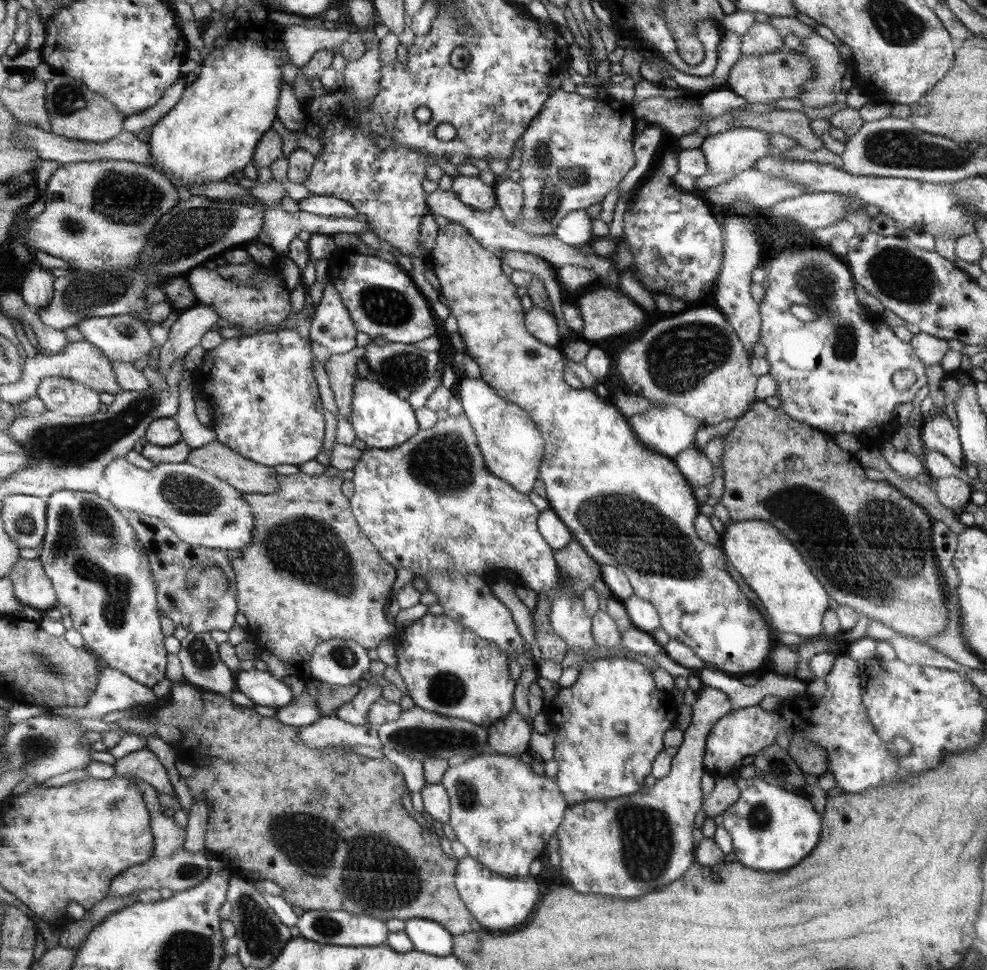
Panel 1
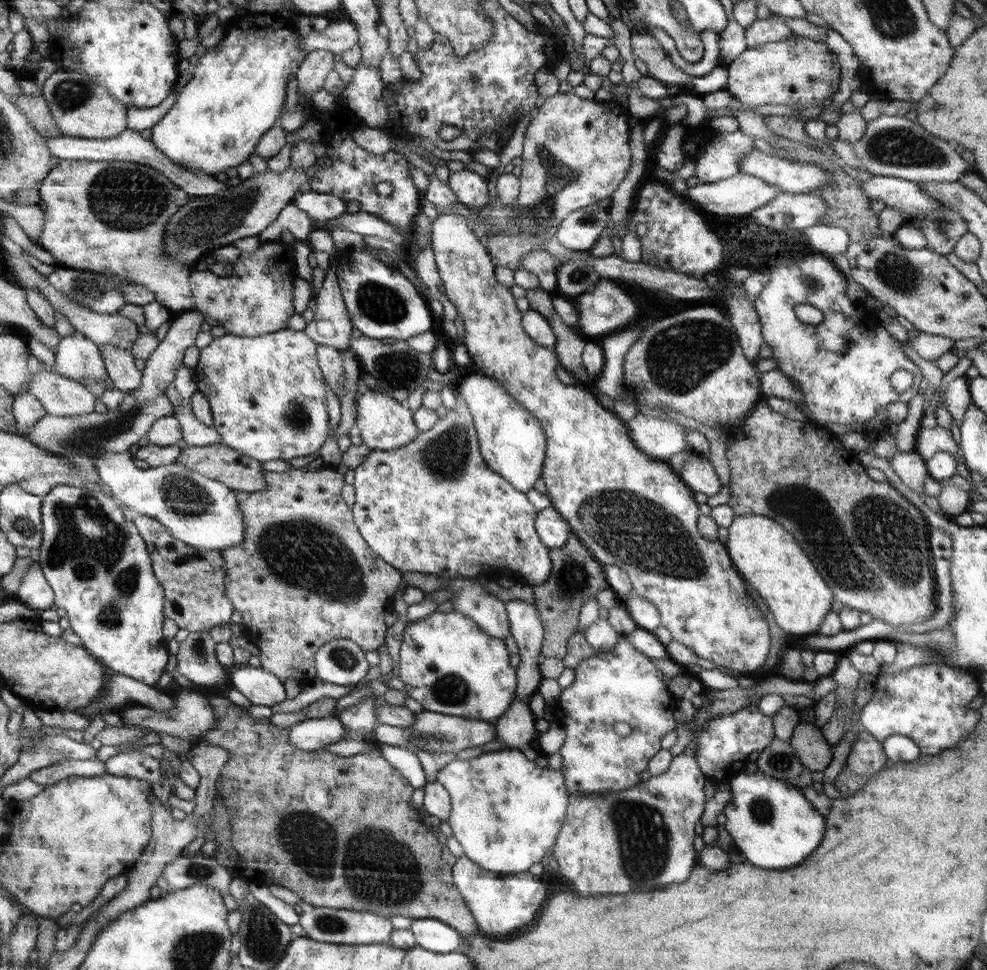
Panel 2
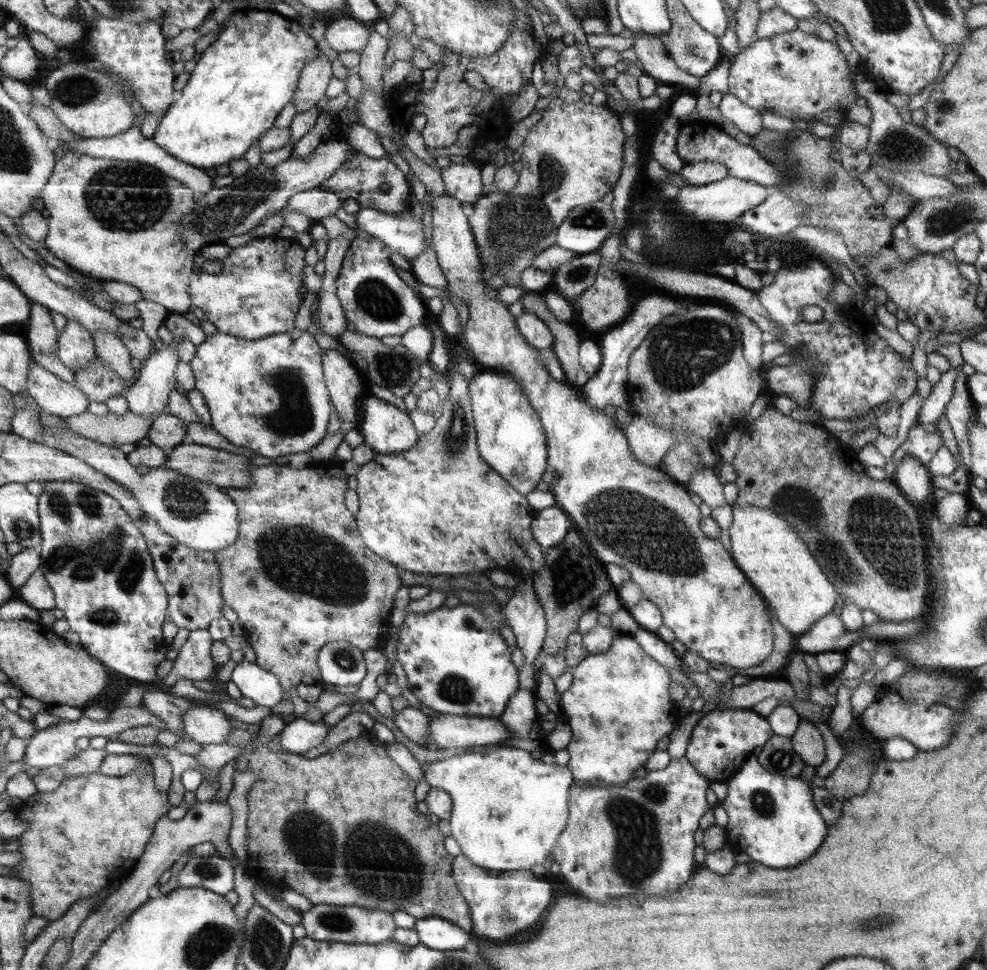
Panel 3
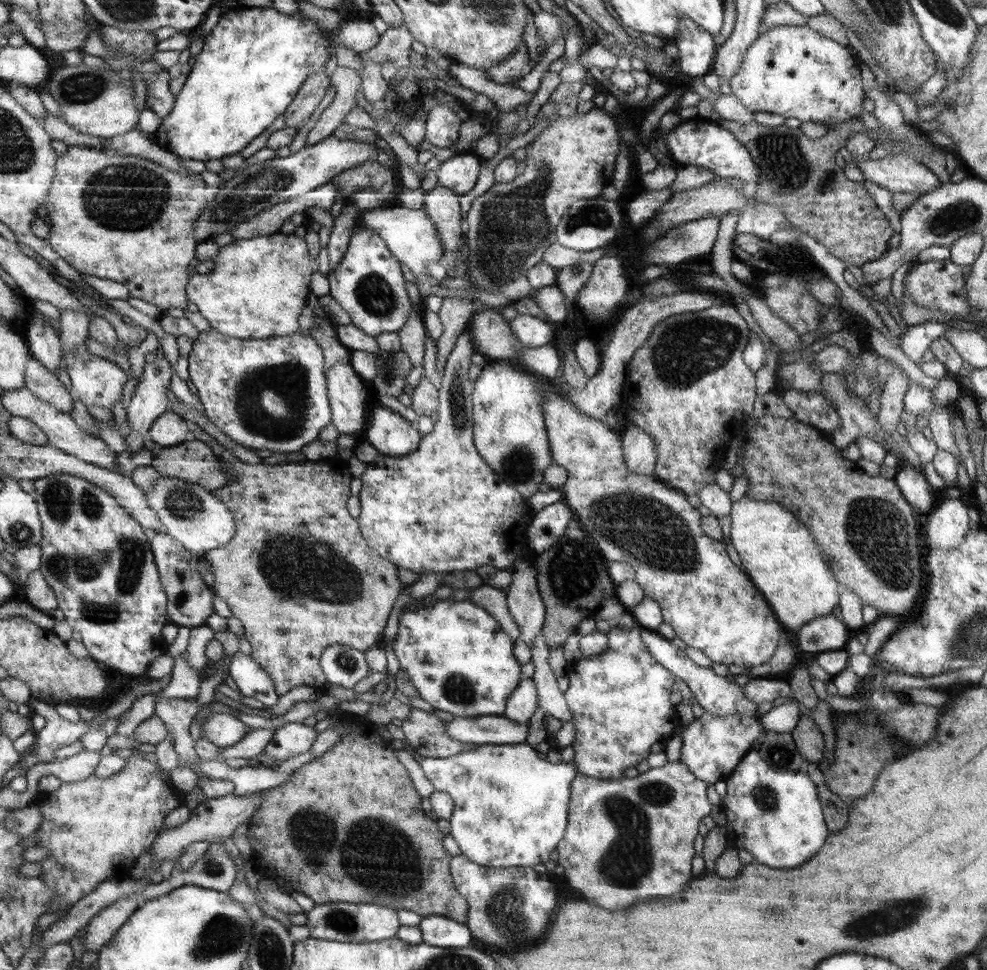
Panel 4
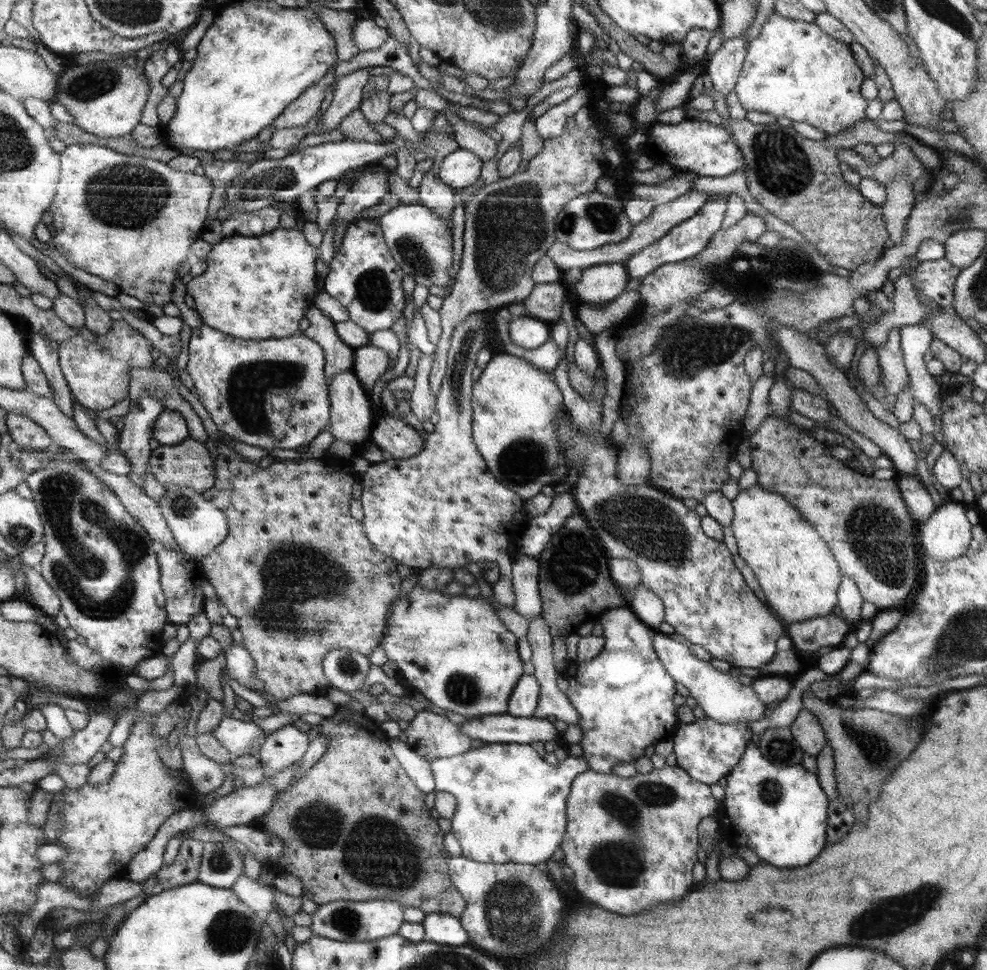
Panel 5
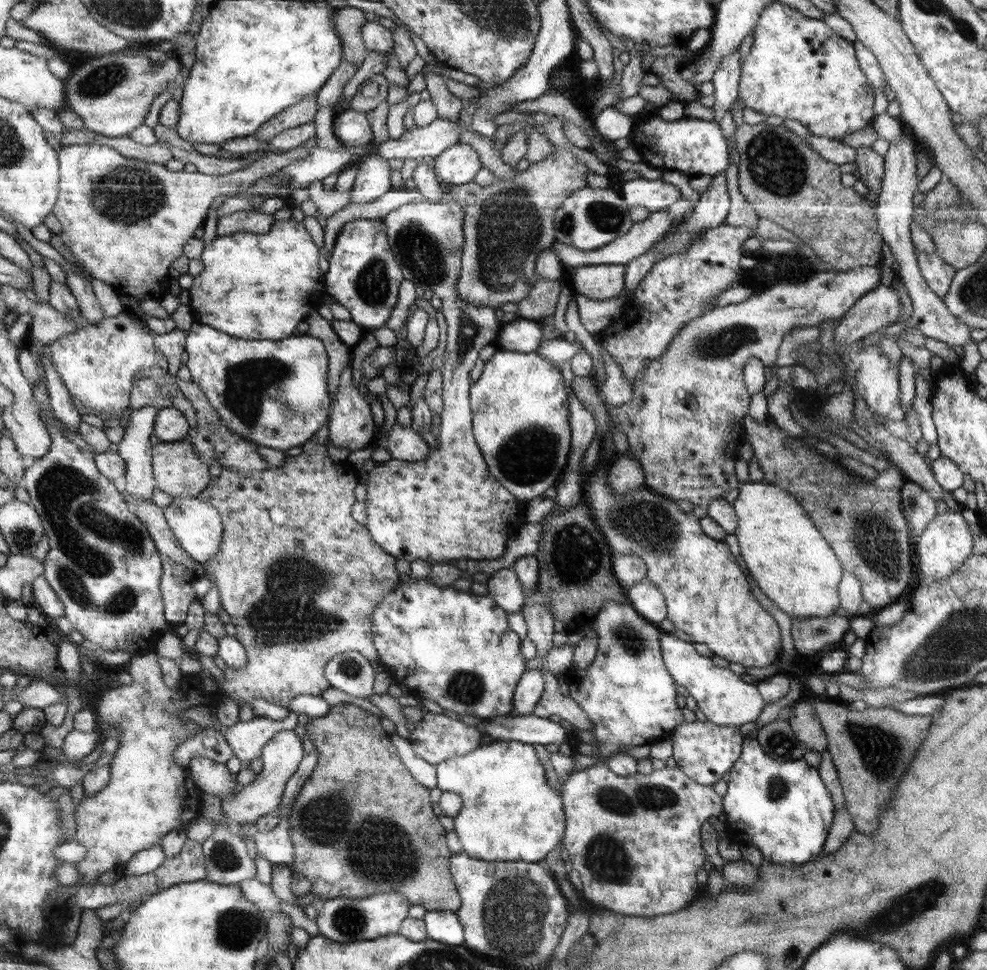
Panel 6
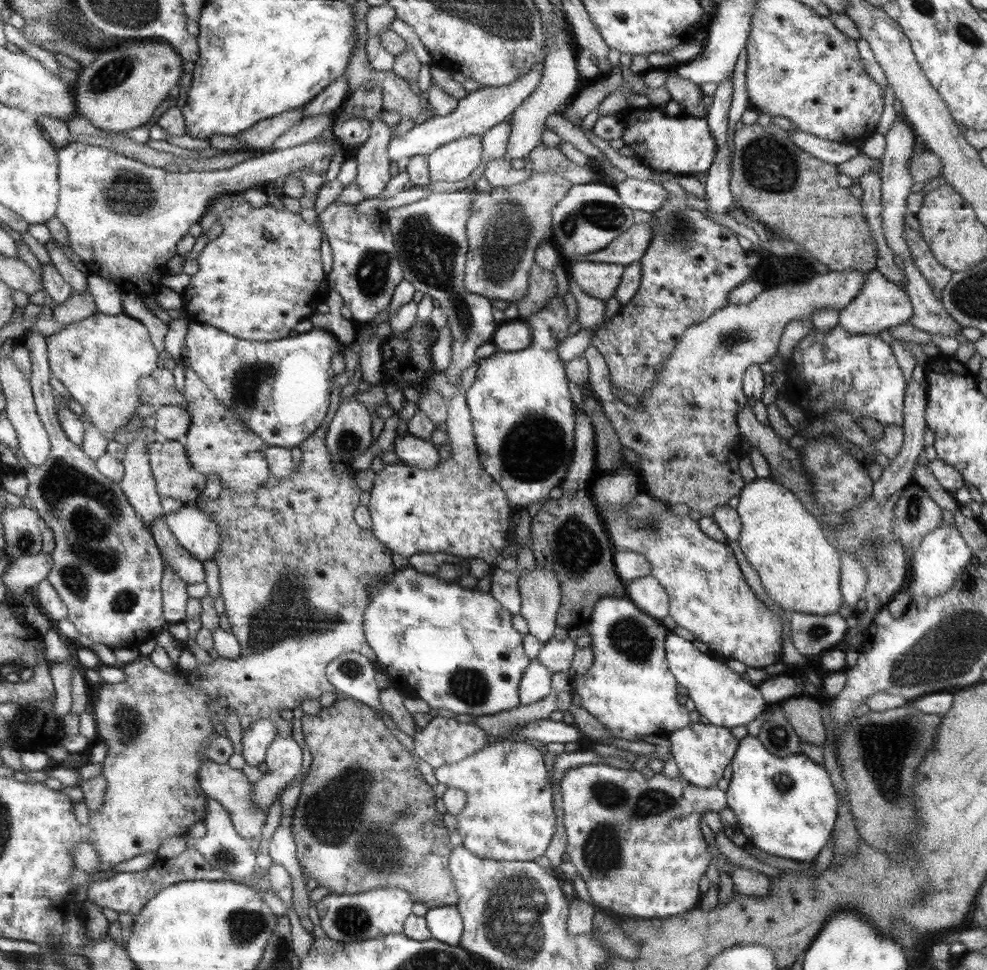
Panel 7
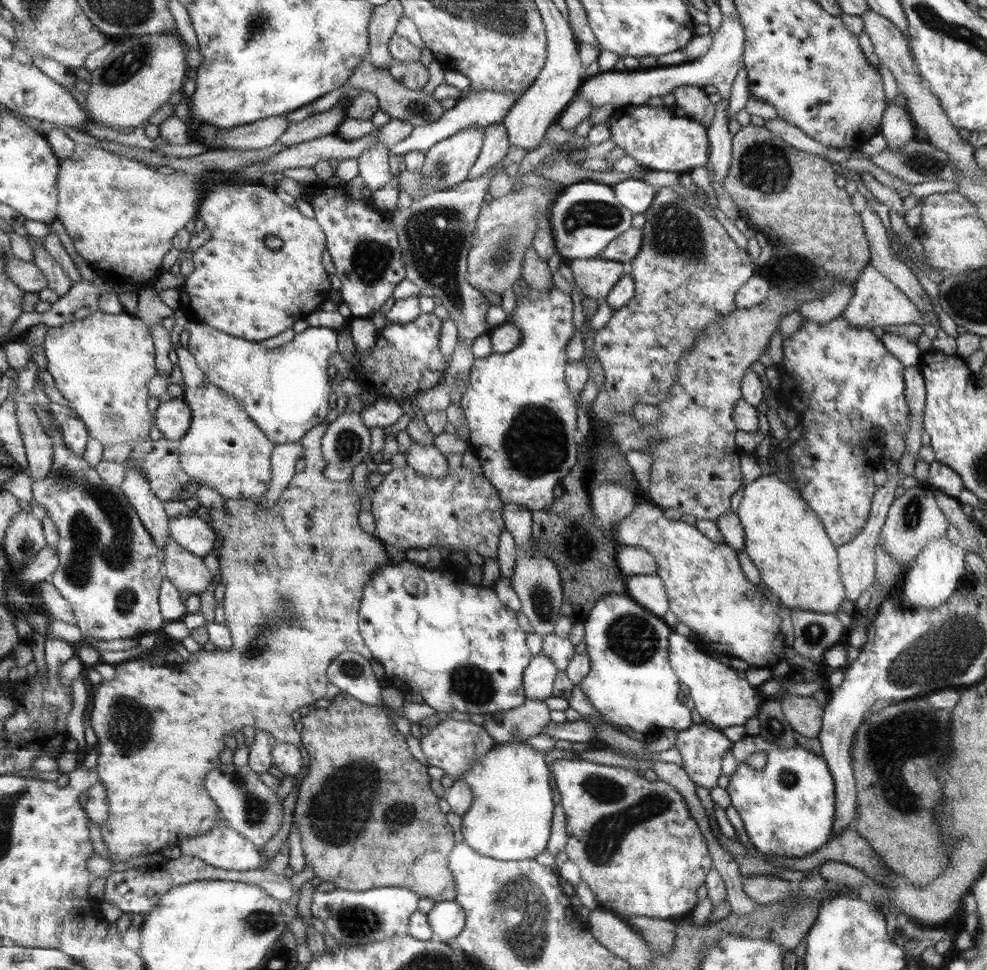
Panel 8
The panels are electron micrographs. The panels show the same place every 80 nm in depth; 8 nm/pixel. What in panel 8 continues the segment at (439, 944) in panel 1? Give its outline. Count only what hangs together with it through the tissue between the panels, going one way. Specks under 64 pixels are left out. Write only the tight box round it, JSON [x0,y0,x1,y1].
[427,900,466,944]

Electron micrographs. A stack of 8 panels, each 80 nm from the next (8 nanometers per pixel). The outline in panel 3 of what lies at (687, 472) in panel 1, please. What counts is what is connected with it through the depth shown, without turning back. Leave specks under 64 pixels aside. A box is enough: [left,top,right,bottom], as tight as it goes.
[688,467,728,509]

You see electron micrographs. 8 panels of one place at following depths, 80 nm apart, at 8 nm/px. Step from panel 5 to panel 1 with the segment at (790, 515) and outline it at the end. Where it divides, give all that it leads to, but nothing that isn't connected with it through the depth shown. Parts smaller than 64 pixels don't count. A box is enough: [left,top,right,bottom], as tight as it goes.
[721,520,830,637]

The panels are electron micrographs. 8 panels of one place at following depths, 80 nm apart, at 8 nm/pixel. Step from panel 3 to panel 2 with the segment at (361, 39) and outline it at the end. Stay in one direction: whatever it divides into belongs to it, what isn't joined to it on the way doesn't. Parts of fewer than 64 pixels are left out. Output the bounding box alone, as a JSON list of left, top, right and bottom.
[297,20,358,55]

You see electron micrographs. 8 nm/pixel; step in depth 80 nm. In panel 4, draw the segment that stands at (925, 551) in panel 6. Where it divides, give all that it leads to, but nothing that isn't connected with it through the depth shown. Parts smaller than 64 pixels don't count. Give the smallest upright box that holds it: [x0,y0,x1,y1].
[926,498,971,550]

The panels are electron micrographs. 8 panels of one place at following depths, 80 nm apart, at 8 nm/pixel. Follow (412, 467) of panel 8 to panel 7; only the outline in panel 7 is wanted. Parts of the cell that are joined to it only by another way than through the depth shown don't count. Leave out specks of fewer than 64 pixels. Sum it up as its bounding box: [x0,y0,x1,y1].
[394,434,442,469]

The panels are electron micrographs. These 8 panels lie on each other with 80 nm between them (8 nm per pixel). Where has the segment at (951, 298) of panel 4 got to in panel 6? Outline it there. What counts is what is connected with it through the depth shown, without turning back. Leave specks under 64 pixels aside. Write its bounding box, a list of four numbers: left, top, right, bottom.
[917,252,957,300]

